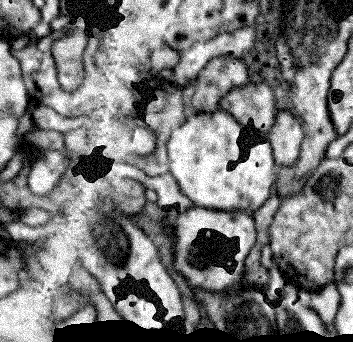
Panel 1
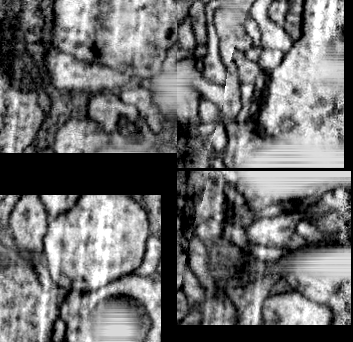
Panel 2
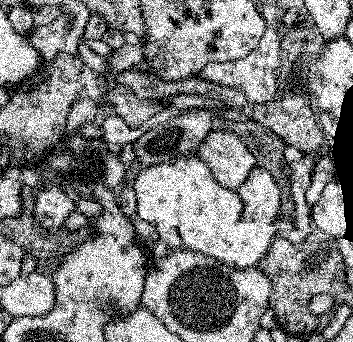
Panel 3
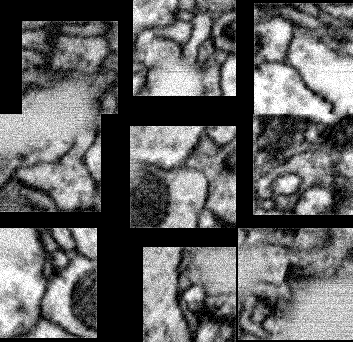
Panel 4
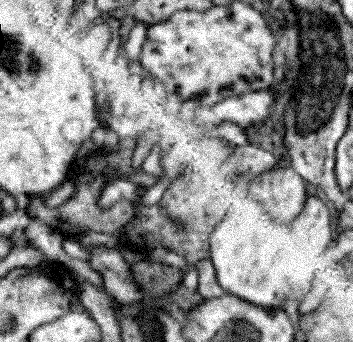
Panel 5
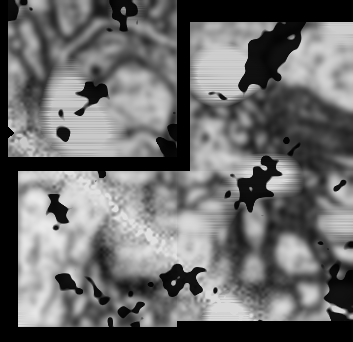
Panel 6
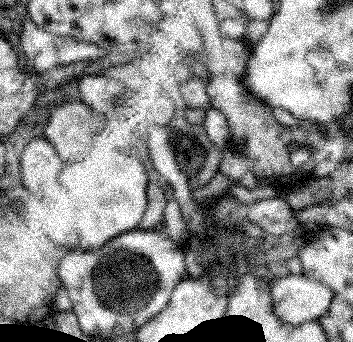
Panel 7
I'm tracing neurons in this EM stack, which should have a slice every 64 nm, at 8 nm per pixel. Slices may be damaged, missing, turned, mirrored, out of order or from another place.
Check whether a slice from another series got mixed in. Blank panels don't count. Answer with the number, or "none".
6

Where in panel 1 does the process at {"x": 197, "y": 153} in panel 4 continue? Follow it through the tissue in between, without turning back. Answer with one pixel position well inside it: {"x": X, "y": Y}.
{"x": 341, "y": 203}

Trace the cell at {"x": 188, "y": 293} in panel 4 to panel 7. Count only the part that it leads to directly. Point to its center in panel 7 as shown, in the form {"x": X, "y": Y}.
{"x": 258, "y": 7}

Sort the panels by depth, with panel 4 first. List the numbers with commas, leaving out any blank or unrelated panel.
4, 3, 7, 2, 5, 1

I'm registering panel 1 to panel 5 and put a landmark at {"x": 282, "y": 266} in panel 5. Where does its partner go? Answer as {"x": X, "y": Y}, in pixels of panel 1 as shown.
{"x": 240, "y": 176}

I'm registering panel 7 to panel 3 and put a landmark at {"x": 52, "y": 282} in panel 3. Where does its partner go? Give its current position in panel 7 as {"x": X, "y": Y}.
{"x": 278, "y": 287}

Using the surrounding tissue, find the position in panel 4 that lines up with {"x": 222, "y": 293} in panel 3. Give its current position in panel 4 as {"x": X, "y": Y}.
{"x": 156, "y": 194}

